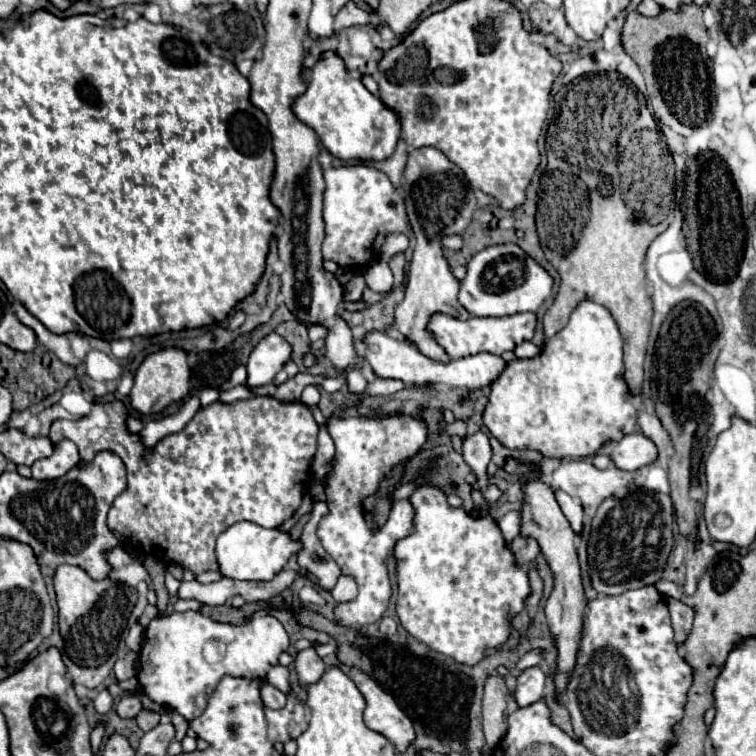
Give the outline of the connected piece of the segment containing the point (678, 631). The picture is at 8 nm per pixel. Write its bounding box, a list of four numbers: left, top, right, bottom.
[667,599,693,645]

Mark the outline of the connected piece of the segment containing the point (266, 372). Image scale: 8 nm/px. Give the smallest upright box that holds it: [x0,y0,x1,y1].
[247,332,291,387]

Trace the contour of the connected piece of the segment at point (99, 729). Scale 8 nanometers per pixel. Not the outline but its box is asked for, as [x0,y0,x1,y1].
[91,721,105,753]

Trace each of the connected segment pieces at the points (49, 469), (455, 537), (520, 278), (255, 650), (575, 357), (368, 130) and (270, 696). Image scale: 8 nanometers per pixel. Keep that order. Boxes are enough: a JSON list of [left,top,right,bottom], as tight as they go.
[[31,441,79,479],[393,475,529,665],[459,245,553,317],[137,611,287,721],[483,301,637,457],[293,51,401,161],[261,685,287,709]]

